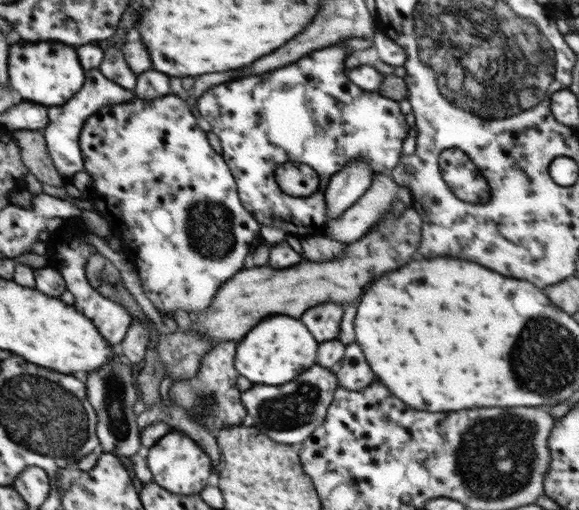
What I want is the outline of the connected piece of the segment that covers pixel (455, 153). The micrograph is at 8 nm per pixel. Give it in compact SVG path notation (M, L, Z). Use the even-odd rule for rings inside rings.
M457 148L442 151L439 170L449 189L459 199L475 204L485 203L489 199L489 185L485 183L483 173L479 173L463 151Z

